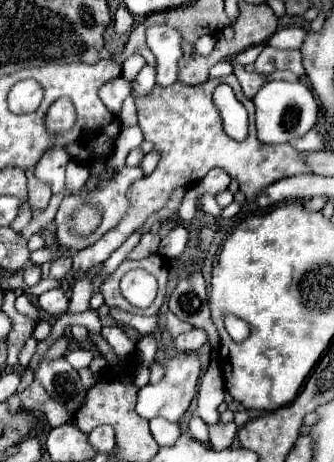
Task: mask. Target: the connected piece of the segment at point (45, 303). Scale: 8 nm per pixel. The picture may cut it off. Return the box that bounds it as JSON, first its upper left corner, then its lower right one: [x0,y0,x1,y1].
[38,289,68,315]

